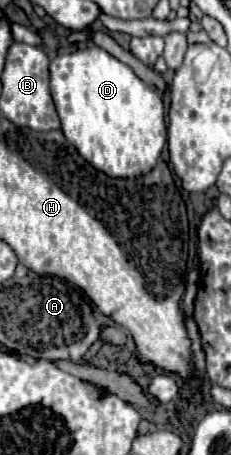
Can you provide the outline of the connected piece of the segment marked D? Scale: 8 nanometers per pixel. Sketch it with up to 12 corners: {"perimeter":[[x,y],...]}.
{"perimeter":[[101,47],[51,61],[65,139],[109,177],[155,167],[163,99]]}

